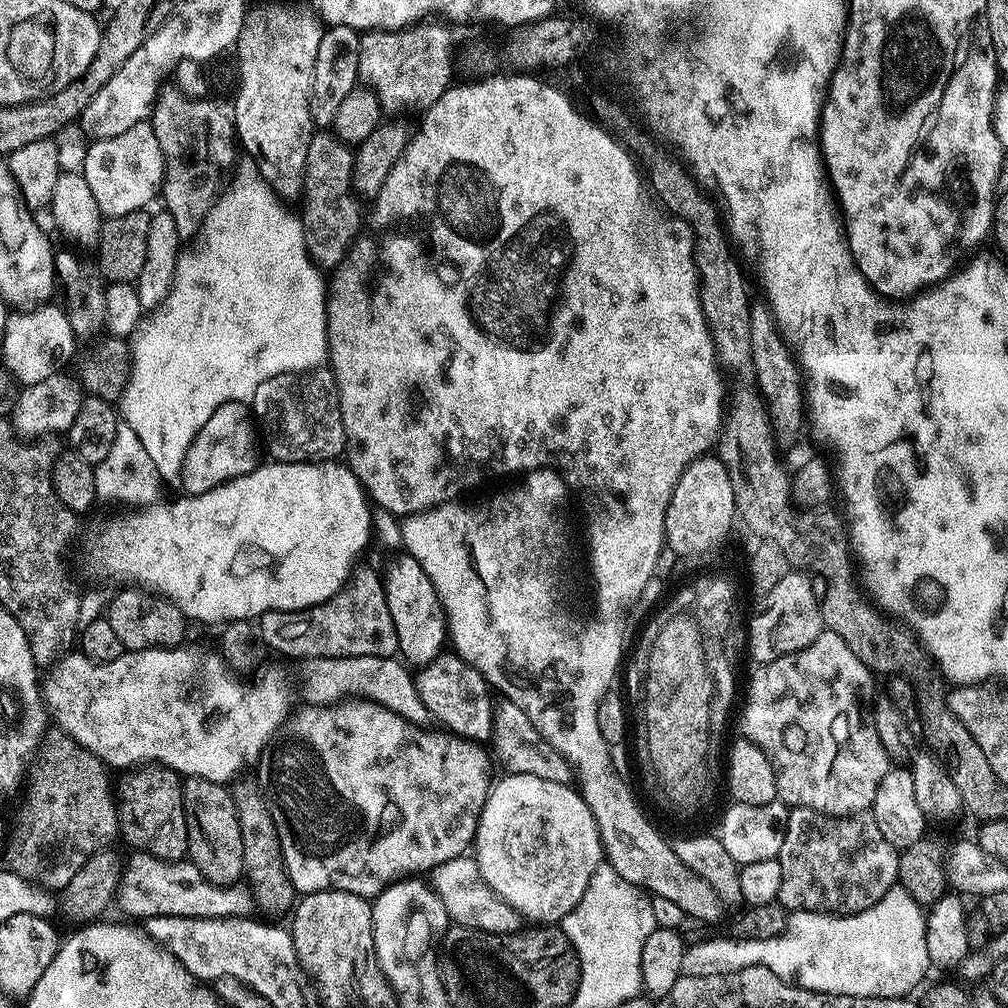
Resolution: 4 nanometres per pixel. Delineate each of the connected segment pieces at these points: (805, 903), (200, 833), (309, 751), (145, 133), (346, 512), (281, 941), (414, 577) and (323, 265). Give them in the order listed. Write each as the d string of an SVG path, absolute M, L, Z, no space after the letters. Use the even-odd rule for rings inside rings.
M792 808L788 825L784 828L784 841L779 854L782 866L782 887L778 901L789 913L827 912L837 916L852 916L878 903L891 888L897 887L900 875L900 852L878 830L878 822L870 814L855 816L827 816L818 810Z
M188 778L183 785L189 863L212 885L231 887L243 877L244 871L242 830L238 826L232 793L225 785L209 780Z
M381 706L375 709L377 711L376 724L374 721L368 720L365 722L364 728L355 728L352 724L344 724L344 716L340 712L312 708L300 708L296 713L293 711L280 725L274 736L275 743L270 748L270 753L272 752L272 785L266 788L268 809L272 812L276 829L280 835L284 868L297 893L329 892L333 888L339 892L375 898L384 888L389 888L397 880L412 878L417 874L431 873L432 869L437 868L442 862L450 862L469 849L472 841L468 839L468 836L475 841L476 822L480 819L480 811L486 802L490 787L490 779L488 780L490 752L483 743L468 740L465 736L458 736L447 730L437 730L435 727L424 729L426 727L419 723L405 720L397 712Z
M151 123L135 124L118 134L118 138L97 140L89 145L82 173L104 218L147 209L155 196L157 199L165 180L164 159Z
M279 462L261 463L252 472L227 480L214 490L206 490L200 496L181 495L181 500L172 500L169 504L157 502L147 507L140 506L128 510L125 516L116 516L100 532L96 545L89 550L88 556L96 567L96 572L104 580L113 580L116 586L135 586L145 589L155 595L163 596L189 621L197 620L200 624L216 624L234 620L255 621L263 612L282 610L293 612L303 608L313 608L315 604L326 602L336 592L344 587L345 580L353 571L354 563L359 558L360 551L368 544L371 531L371 515L368 500L360 482L352 469L340 462L313 462L310 464L282 464Z
M150 916L143 921L142 928L160 947L168 949L176 961L186 966L186 970L197 980L214 982L229 976L253 988L255 984L260 984L260 978L284 978L286 962L290 964L296 956L292 934L287 927L275 928L272 925L275 923L256 919L243 916Z
M396 550L389 556L392 557L389 558L388 565L382 568L382 579L386 606L390 606L390 618L394 618L398 634L398 652L409 665L423 666L433 657L440 655L445 647L448 621L444 615L444 607L440 605L434 582L426 578L426 570L418 566L412 555L403 550Z
M328 130L317 131L306 150L302 181L304 245L312 263L321 270L339 266L362 228L361 201L352 190L353 155L353 149Z

